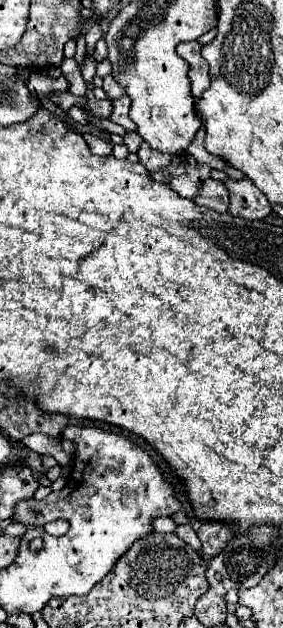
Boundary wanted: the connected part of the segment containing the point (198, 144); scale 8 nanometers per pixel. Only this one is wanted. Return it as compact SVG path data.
M200 117L200 121L202 121L202 127L200 127L198 133L194 135L192 143L186 147L186 153L190 153L198 163L204 163L204 165L208 165L208 167L212 167L212 169L224 169L224 167L226 167L226 161L220 161L220 159L212 157L212 155L204 149L206 129L204 129L204 119L202 119L202 117Z

